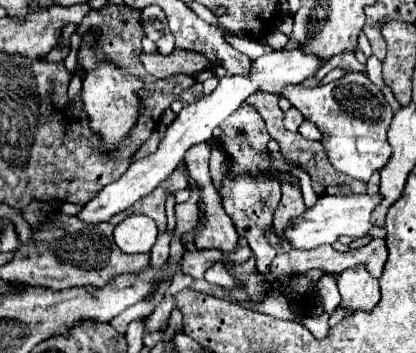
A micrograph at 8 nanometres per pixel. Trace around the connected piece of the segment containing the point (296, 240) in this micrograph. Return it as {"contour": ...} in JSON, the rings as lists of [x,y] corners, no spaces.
{"contour":[[[322,195],[318,197],[318,203],[308,209],[302,217],[294,219],[294,223],[286,229],[286,237],[290,239],[294,249],[314,249],[322,243],[334,243],[336,237],[348,235],[348,237],[364,237],[366,231],[370,231],[370,213],[376,209],[382,201],[382,195]]]}

